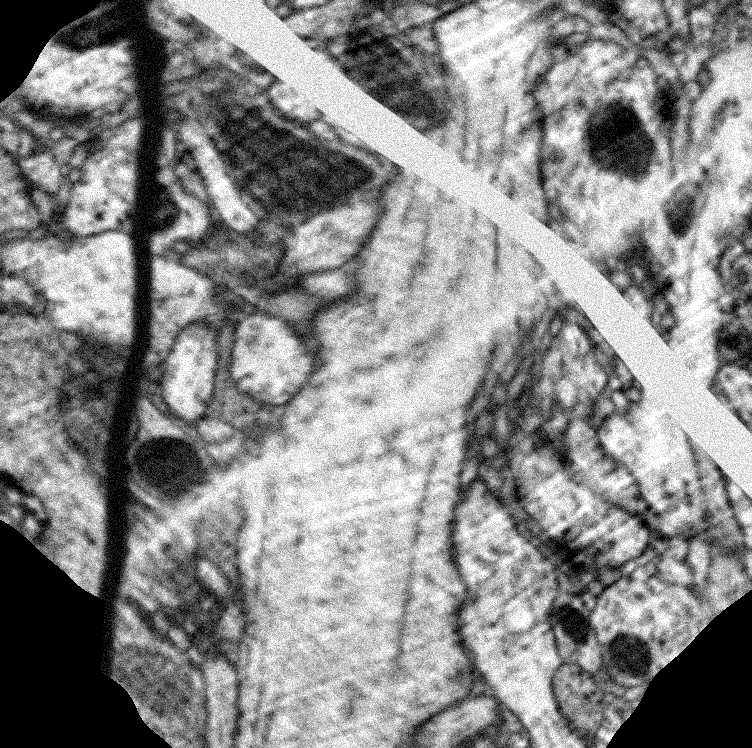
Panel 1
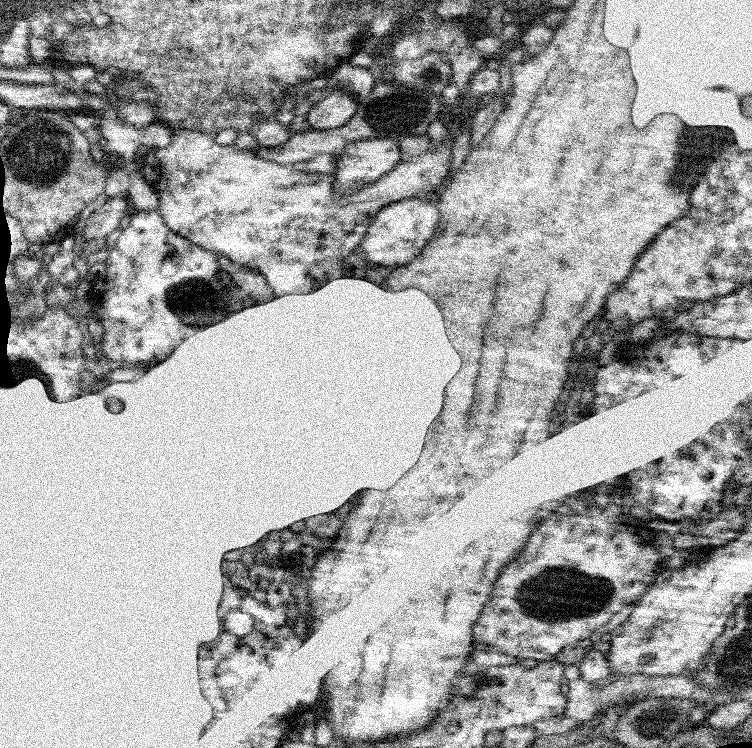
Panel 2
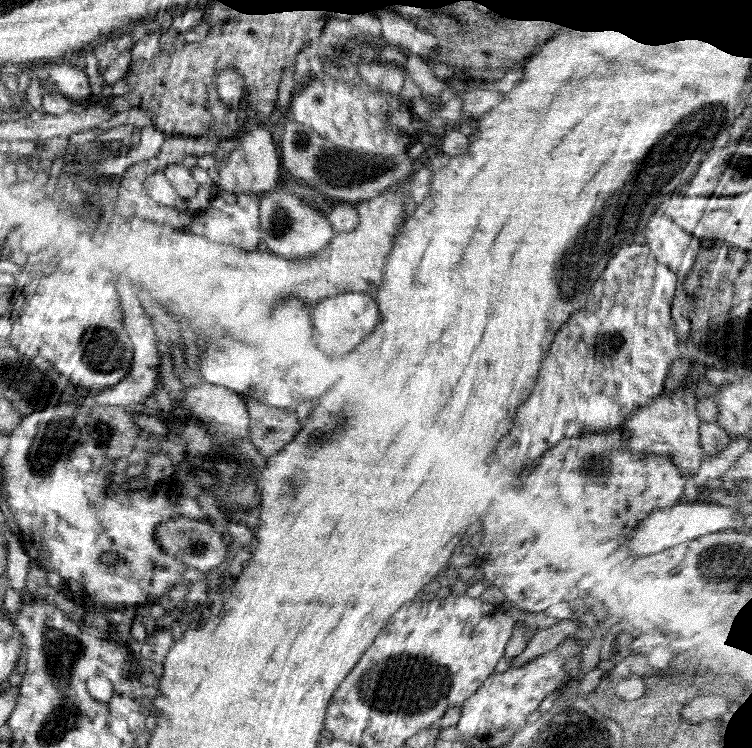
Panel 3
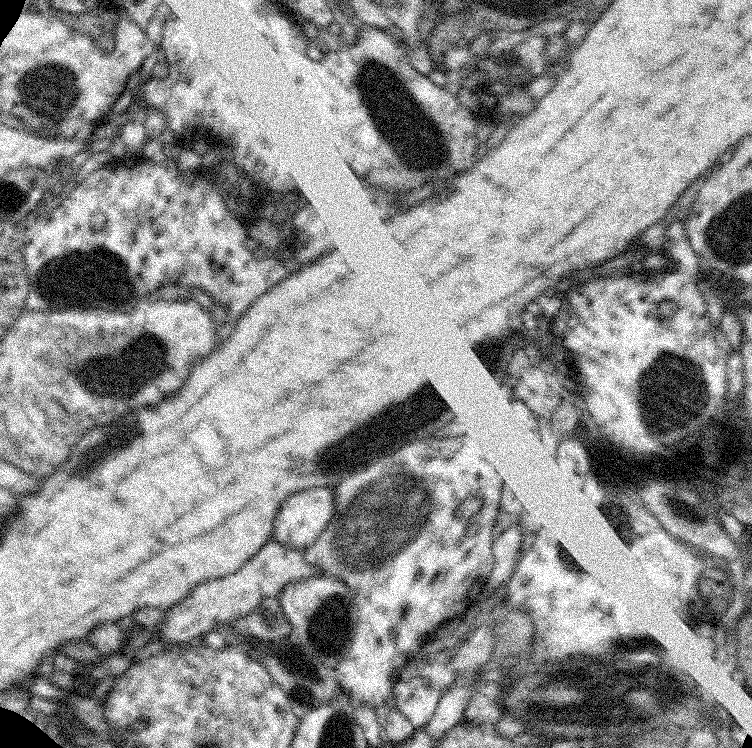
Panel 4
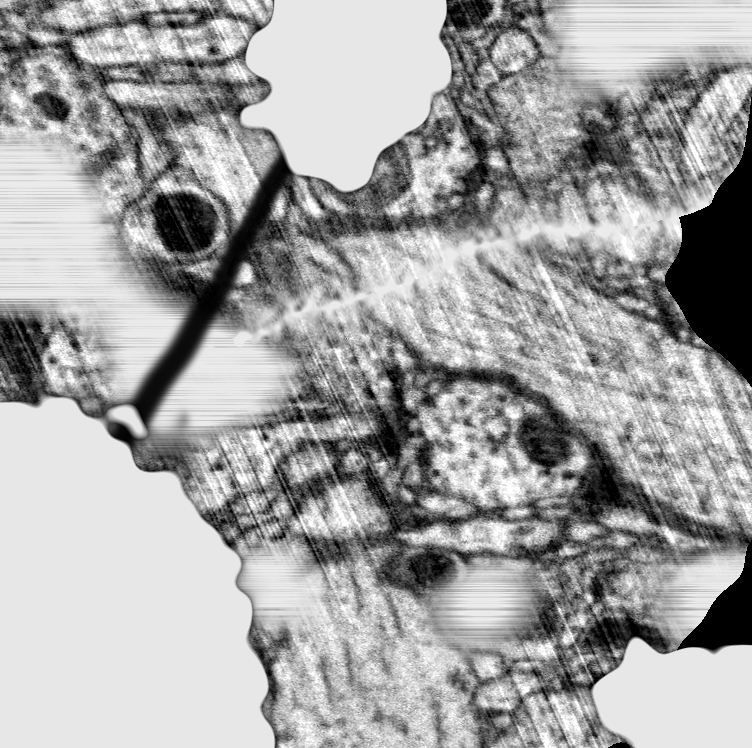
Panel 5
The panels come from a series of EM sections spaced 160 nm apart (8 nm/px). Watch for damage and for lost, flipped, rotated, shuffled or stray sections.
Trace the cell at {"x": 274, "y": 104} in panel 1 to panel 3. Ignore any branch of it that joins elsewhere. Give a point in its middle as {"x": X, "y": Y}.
{"x": 193, "y": 542}

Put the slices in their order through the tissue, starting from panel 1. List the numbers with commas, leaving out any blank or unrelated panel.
1, 2, 3, 4, 5

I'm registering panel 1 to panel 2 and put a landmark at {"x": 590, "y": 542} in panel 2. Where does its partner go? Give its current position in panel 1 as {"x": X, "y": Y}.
{"x": 599, "y": 213}

